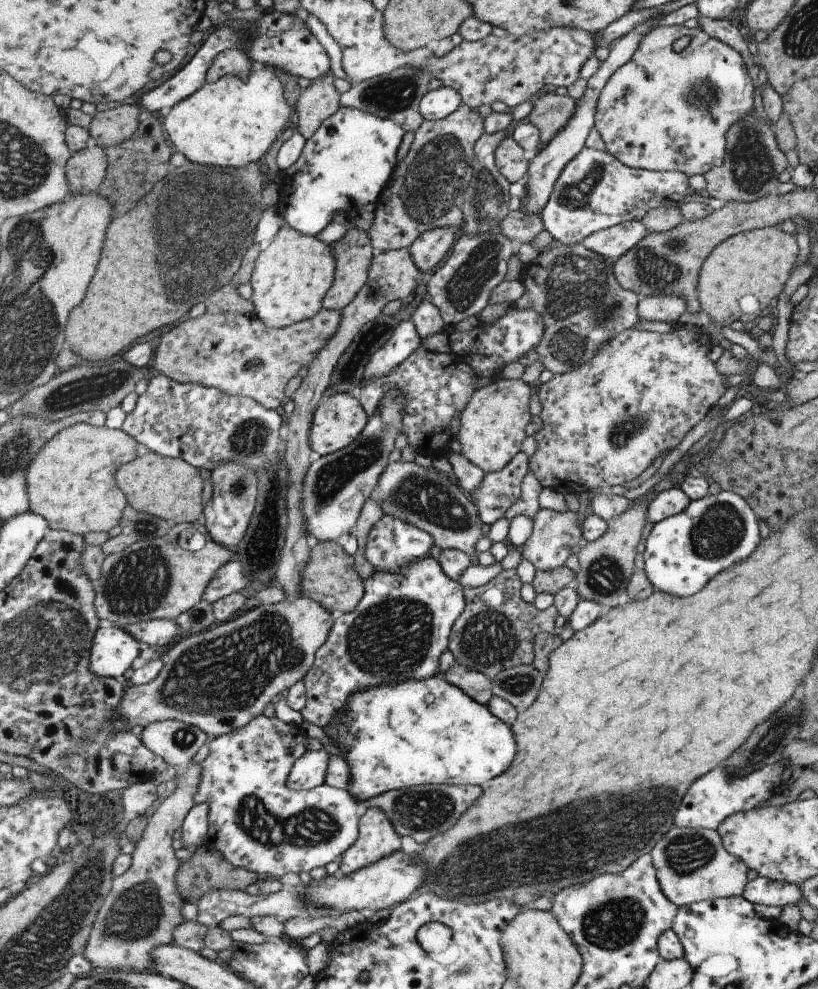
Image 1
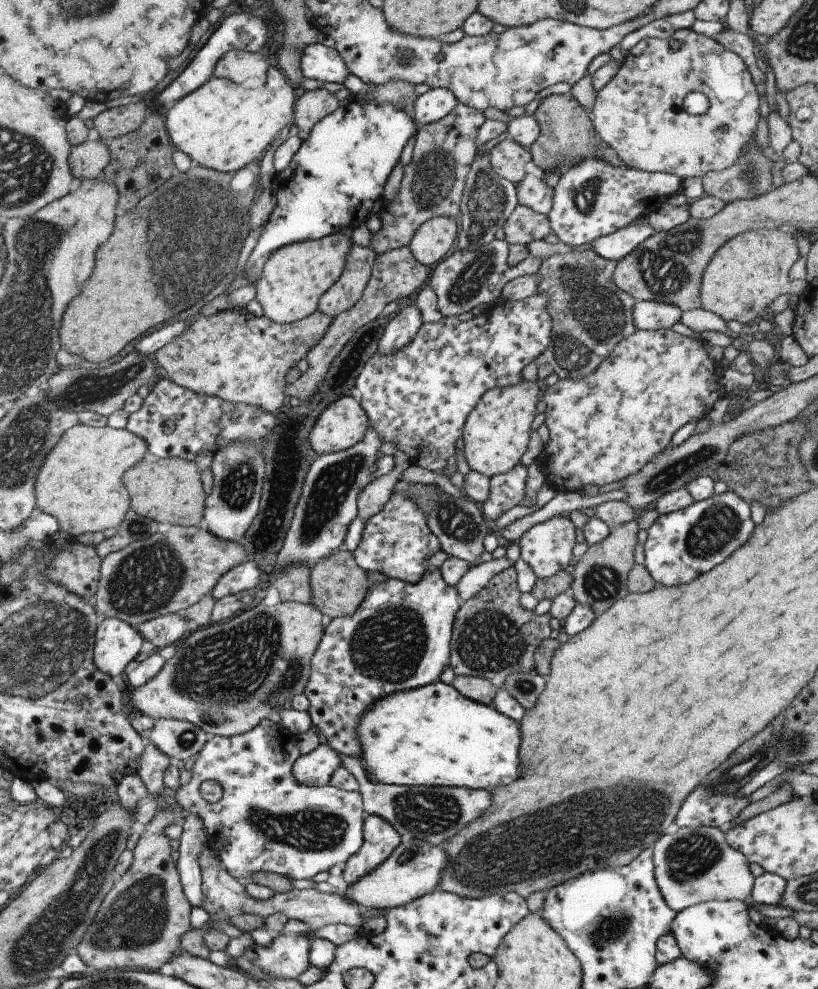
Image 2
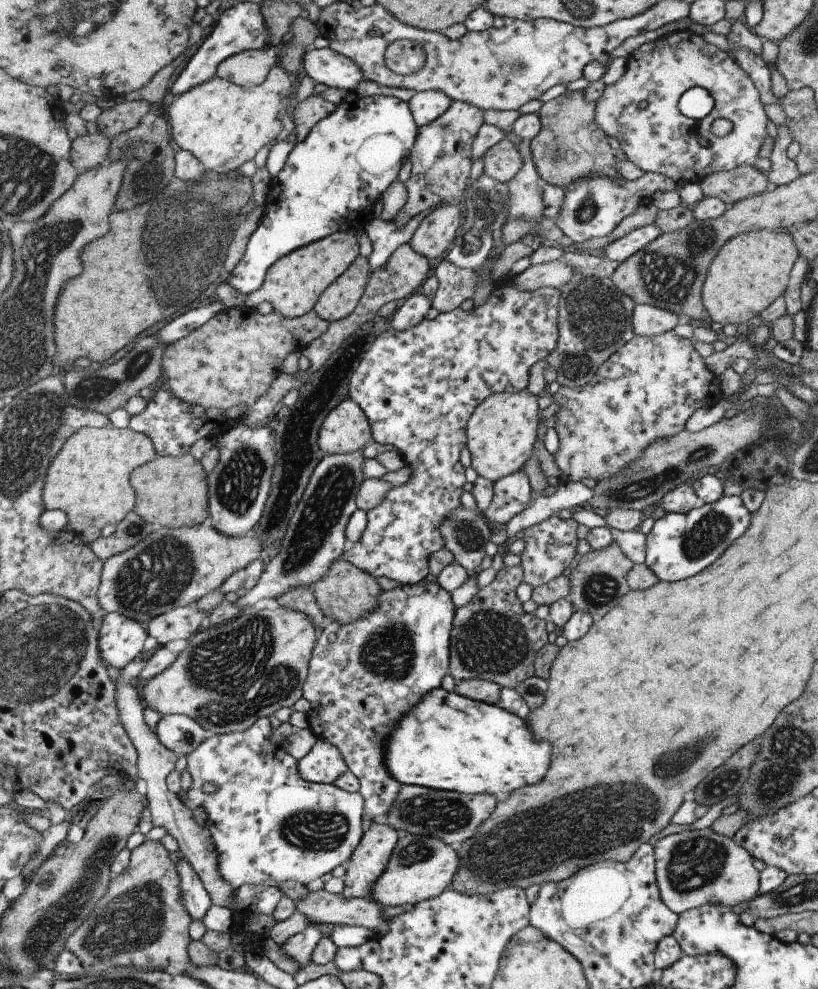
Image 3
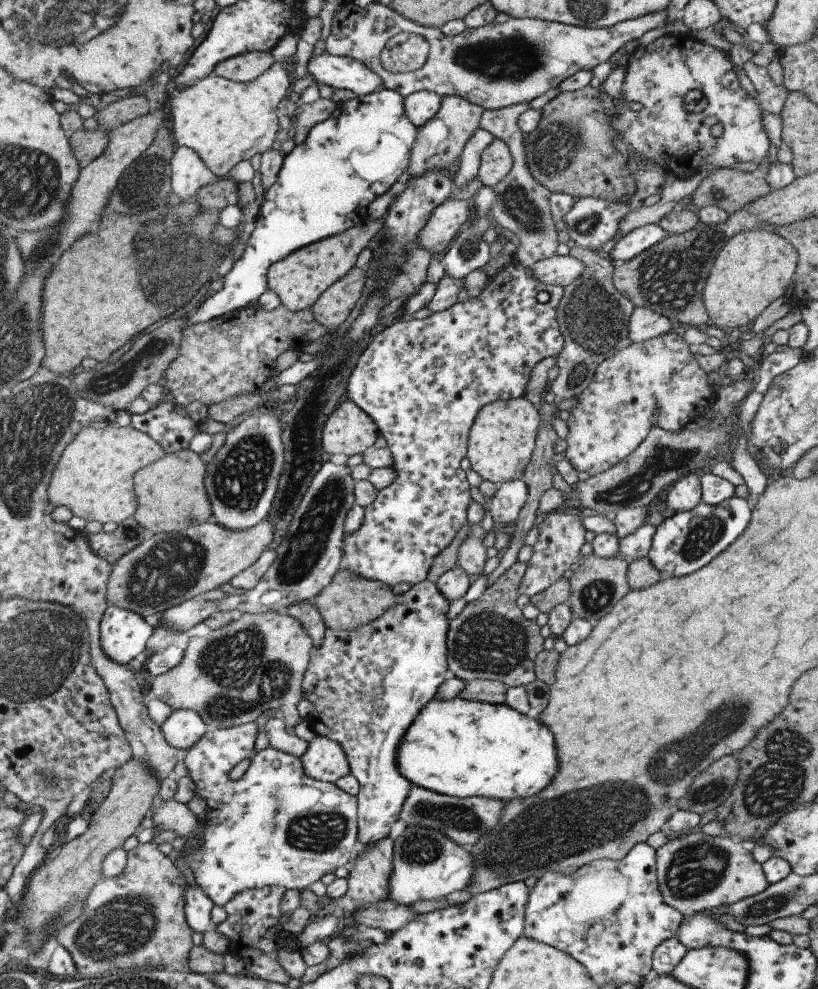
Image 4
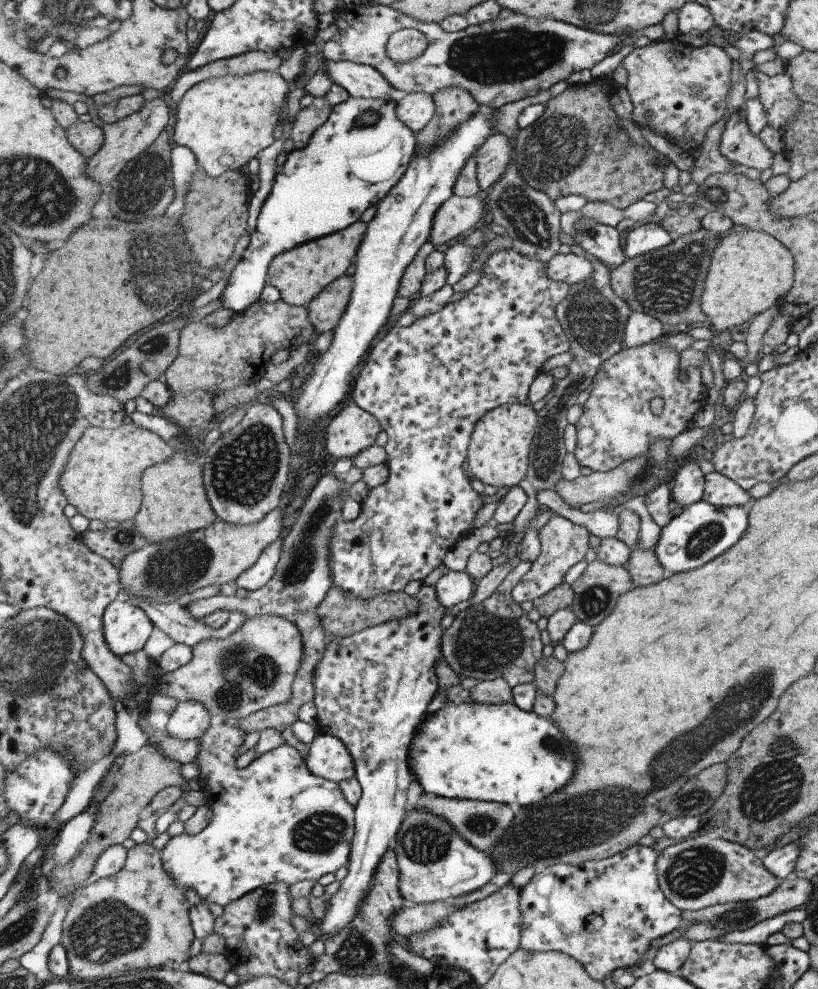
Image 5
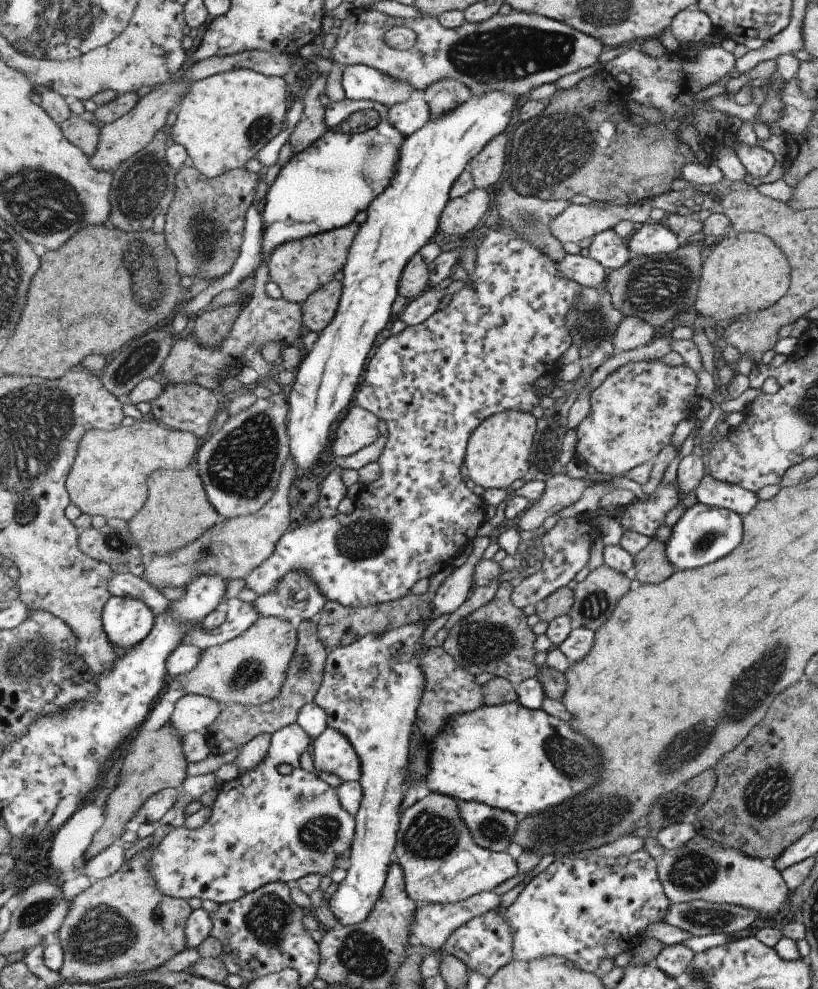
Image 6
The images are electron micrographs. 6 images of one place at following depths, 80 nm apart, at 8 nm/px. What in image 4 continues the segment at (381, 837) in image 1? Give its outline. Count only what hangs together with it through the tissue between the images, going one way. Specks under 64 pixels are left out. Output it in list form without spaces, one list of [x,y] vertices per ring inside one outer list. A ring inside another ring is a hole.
[[[387,837],[381,839],[376,845],[369,845],[366,849],[359,851],[358,856],[350,862],[349,874],[347,877],[348,889],[344,896],[338,900],[341,909],[341,916],[346,921],[347,927],[355,925],[352,922],[353,911],[358,911],[361,905],[379,902],[380,900],[390,900],[390,878],[394,873],[394,842]]]

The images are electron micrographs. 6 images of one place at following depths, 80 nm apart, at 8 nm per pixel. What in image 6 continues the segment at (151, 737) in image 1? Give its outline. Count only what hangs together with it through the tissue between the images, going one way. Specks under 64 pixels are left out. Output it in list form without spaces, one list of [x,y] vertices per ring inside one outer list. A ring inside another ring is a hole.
[[[201,695],[181,697],[175,704],[169,722],[181,736],[189,733],[208,735],[210,726],[219,718],[223,706],[216,700]]]

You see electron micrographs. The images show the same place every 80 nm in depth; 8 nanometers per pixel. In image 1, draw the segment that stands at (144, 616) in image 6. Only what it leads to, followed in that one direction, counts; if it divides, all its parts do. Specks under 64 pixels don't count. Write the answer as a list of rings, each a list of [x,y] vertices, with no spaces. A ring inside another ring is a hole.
[[[101,627],[91,650],[91,670],[99,677],[119,679],[131,671],[141,644],[124,627]]]

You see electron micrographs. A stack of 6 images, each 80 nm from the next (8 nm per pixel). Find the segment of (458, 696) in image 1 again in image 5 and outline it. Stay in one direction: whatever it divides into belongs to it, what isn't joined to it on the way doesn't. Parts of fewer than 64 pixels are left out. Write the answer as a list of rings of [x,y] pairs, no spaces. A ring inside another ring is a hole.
[[[469,701],[447,705],[426,716],[410,742],[410,771],[425,792],[450,799],[498,802],[523,810],[563,788],[577,766],[567,735],[551,720],[533,711],[524,711],[515,703],[488,705]]]

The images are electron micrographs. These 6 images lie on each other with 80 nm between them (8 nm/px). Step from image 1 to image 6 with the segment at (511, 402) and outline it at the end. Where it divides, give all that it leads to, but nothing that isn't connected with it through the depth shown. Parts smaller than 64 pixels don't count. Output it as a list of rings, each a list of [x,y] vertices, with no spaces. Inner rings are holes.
[[[511,409],[490,416],[471,435],[466,454],[468,475],[485,490],[508,489],[515,480],[525,478],[533,464],[533,450],[539,419],[524,410]]]

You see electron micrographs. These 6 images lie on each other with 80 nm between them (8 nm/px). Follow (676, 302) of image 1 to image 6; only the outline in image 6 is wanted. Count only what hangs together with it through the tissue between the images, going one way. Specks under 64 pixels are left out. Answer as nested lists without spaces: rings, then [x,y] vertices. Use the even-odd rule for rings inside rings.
[[[637,316],[625,317],[614,334],[615,352],[633,350],[653,339],[653,327]]]

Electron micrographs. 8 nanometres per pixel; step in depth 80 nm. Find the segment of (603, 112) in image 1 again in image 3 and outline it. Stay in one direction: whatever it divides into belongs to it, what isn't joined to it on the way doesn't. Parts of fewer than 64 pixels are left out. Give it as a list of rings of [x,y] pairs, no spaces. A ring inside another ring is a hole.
[[[683,29],[641,44],[625,59],[623,74],[613,83],[606,84],[604,92],[594,102],[597,126],[606,136],[619,142],[617,150],[623,159],[633,162],[644,173],[661,173],[676,182],[699,182],[706,174],[729,170],[742,164],[749,165],[760,155],[759,147],[767,136],[767,117],[763,112],[763,104],[753,81],[727,53],[709,44],[697,33]],[[691,87],[705,89],[712,98],[711,112],[700,120],[684,117],[678,109],[678,98]],[[639,102],[645,102],[645,106],[639,108]],[[719,119],[729,126],[727,134],[722,137],[714,135],[710,130],[712,123]]]

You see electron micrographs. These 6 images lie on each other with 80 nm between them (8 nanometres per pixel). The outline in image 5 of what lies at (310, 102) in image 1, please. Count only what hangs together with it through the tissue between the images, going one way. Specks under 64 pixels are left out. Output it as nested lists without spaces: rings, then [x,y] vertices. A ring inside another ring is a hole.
[[[317,97],[309,106],[300,109],[295,116],[290,133],[293,148],[302,149],[309,145],[311,137],[318,128],[326,124],[332,110],[333,107],[325,97]]]

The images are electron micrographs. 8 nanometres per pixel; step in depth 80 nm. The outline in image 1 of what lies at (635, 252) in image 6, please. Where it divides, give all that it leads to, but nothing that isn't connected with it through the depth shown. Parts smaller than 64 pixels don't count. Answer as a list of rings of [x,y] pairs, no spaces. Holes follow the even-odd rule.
[[[640,221],[627,222],[591,234],[582,244],[596,254],[615,261],[634,249],[648,233],[645,224]]]

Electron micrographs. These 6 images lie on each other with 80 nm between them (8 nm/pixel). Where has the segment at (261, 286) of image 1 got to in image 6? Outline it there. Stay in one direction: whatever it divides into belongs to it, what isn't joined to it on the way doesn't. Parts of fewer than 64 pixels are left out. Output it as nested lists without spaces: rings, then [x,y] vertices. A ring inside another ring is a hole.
[[[357,222],[321,233],[315,237],[293,241],[274,250],[269,261],[271,281],[277,284],[282,296],[291,302],[303,304],[315,292],[329,284],[339,270],[344,270],[361,226]]]

